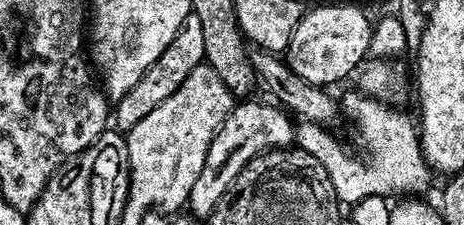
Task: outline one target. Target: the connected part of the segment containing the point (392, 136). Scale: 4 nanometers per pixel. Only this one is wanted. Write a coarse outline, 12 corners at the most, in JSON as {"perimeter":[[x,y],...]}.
{"perimeter":[[380,99],[343,100],[369,161],[320,124],[295,144],[346,205],[425,192],[418,129]]}

